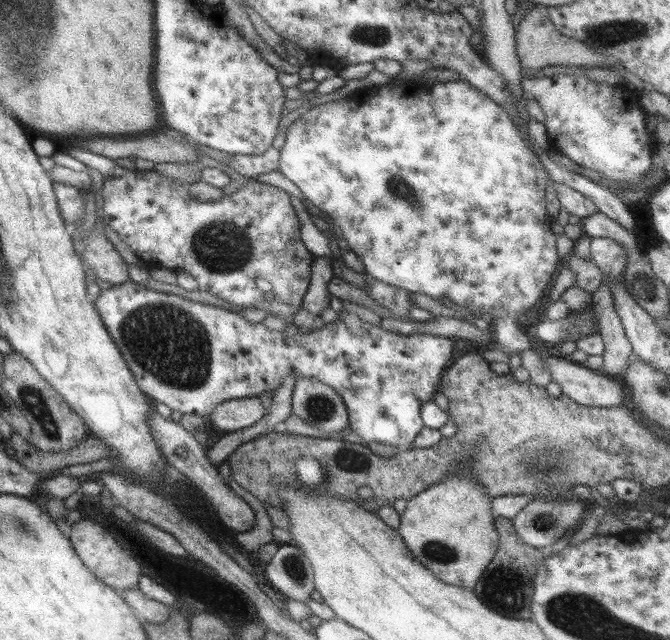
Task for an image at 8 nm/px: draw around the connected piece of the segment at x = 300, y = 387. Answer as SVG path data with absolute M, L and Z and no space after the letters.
M317 379L295 381L291 394L291 413L329 434L349 425L347 407L335 389Z

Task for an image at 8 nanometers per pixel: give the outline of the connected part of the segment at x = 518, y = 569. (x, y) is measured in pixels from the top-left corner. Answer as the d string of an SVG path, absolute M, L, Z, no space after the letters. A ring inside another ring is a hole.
M495 519L494 530L498 535L497 551L495 551L490 564L485 568L485 572L477 580L473 592L489 610L493 610L505 618L527 618L529 602L531 602L531 595L533 595L531 578L533 578L535 566L541 563L543 556L539 550L531 548L517 538L511 520Z

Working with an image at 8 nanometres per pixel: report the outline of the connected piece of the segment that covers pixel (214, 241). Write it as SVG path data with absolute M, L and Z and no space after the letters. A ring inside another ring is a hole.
M135 170L135 174L125 173L119 177L105 178L102 182L101 194L103 199L103 220L113 229L117 236L129 246L130 250L141 260L143 266L149 270L151 268L170 268L173 271L185 271L185 273L191 275L195 282L197 282L198 290L208 292L211 295L215 295L222 301L231 303L235 306L244 306L245 308L263 308L270 309L270 307L276 307L276 313L279 318L283 318L283 322L286 325L290 324L293 320L293 314L302 307L302 299L305 295L309 284L311 262L313 262L315 256L311 254L301 242L300 237L300 224L291 205L290 194L278 189L273 185L265 183L258 183L258 181L247 180L241 184L237 191L231 193L229 196L223 196L218 201L201 201L195 200L189 196L188 186L185 183L178 182L176 179L169 178L163 174L159 174L152 170ZM261 278L261 280L267 280L271 284L271 290L262 292L257 288L255 279Z

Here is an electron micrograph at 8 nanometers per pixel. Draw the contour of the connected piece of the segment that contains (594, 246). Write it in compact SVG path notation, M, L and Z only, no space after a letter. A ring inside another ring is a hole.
M590 238L590 259L606 278L618 278L624 273L627 254L623 246L611 238Z

